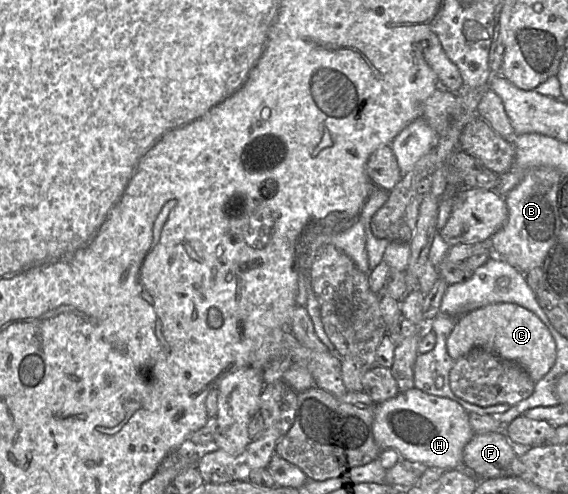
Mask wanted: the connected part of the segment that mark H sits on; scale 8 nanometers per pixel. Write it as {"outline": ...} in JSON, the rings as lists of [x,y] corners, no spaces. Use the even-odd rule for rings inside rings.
{"outline":[[[416,387],[399,392],[396,396],[376,404],[373,433],[380,449],[394,448],[401,458],[418,461],[426,466],[444,469],[460,468],[463,465],[463,450],[475,431],[469,422],[469,412],[459,403],[446,397],[428,394]]]}

